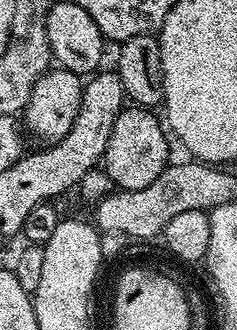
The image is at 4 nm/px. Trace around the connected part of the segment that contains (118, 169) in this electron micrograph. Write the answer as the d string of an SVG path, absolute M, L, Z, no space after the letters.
M128 105L118 113L118 121L114 121L110 141L104 150L102 168L104 167L105 173L116 182L115 186L121 191L146 189L146 185L150 185L150 181L155 181L158 173L162 173L164 168L169 166L170 135L161 116L156 114L155 110L147 107Z

